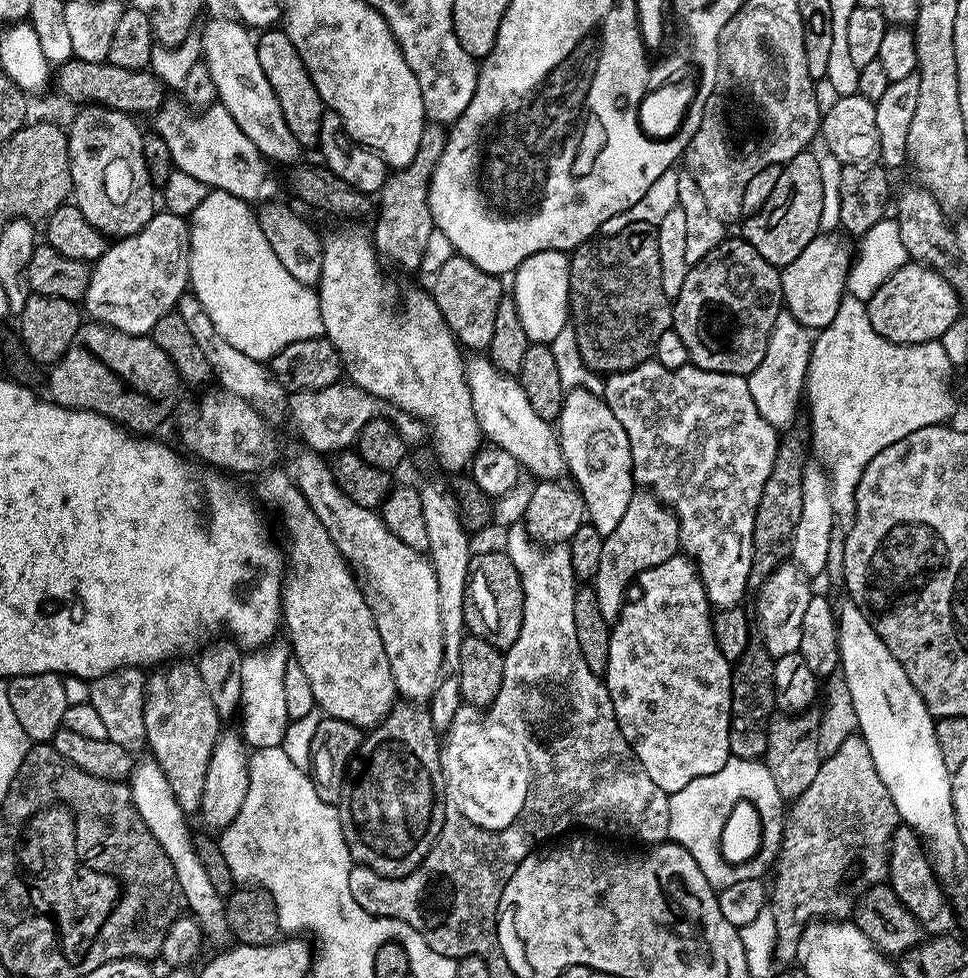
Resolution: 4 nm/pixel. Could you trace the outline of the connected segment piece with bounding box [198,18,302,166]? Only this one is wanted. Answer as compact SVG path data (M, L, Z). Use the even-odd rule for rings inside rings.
M231 19L210 21L204 28L204 37L198 40L202 49L202 64L210 70L217 101L230 110L230 118L238 122L242 134L258 146L268 161L277 165L295 165L301 159L302 149L294 134L290 134L290 126L286 126L286 118L282 118L282 106L278 106L278 98L266 74L262 74L253 33L239 19Z

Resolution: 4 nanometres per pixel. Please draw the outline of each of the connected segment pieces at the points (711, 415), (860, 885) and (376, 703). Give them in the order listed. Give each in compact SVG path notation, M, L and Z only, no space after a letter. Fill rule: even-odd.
M653 358L646 364L639 364L633 368L627 368L625 372L611 373L604 380L602 397L608 404L614 417L618 418L626 435L630 440L630 454L633 458L633 478L641 489L651 490L661 502L668 505L676 514L676 521L680 523L680 546L683 555L689 557L700 572L704 583L704 589L708 595L708 604L717 609L734 608L741 603L740 599L748 592L748 579L752 576L752 543L754 542L754 518L758 510L760 500L764 498L764 487L772 473L774 458L776 457L776 445L778 432L758 414L758 406L754 406L754 398L750 398L750 386L743 376L734 374L722 374L702 370L695 366L685 366L678 369L667 369Z
M859 734L848 736L846 742L842 742L842 746L838 746L838 750L834 750L831 754L825 755L821 759L820 769L816 777L814 777L814 782L810 782L810 786L806 786L804 793L797 800L791 801L790 807L787 809L784 822L784 837L781 840L779 856L774 864L776 881L773 882L772 888L770 884L770 911L774 914L774 922L776 923L777 961L783 962L783 960L788 960L784 962L792 962L796 960L798 942L802 938L806 925L811 924L817 918L851 917L856 911L860 897L873 884L882 884L889 879L890 845L900 823L900 816L896 813L896 807L890 798L890 790L886 790L886 785L882 782L882 778L878 778L878 770L874 770L874 758L870 758L870 746L866 746L866 742Z
M271 468L257 479L261 480L256 484L254 496L257 501L265 500L270 507L280 511L285 534L296 540L286 548L287 576L282 593L282 624L285 629L288 627L287 639L290 641L294 663L302 666L302 674L310 678L310 690L314 690L316 708L324 711L325 717L345 720L361 730L371 730L391 714L392 706L398 700L396 683L392 677L390 662L386 658L384 643L378 634L378 626L374 622L372 607L368 605L361 581L350 571L350 565L338 550L338 546L334 546L326 526L318 522L318 514L310 510L310 502L306 502L295 479L289 473L287 476L280 468ZM324 644L340 645L324 652Z

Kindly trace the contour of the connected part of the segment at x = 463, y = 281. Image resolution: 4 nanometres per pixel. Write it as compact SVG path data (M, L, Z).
M454 254L450 262L442 265L442 270L434 273L431 280L432 300L438 306L438 310L442 310L442 318L456 335L457 341L465 349L473 348L471 351L476 354L487 350L490 338L494 335L494 318L498 314L498 302L506 296L505 285L504 288L500 285L501 277L474 266L474 262L470 262L465 256Z

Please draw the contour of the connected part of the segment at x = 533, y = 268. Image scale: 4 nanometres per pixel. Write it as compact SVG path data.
M566 252L534 254L523 260L511 277L510 298L518 306L518 322L522 322L522 330L526 330L526 338L531 343L550 345L562 328L570 324L569 263L570 256Z

